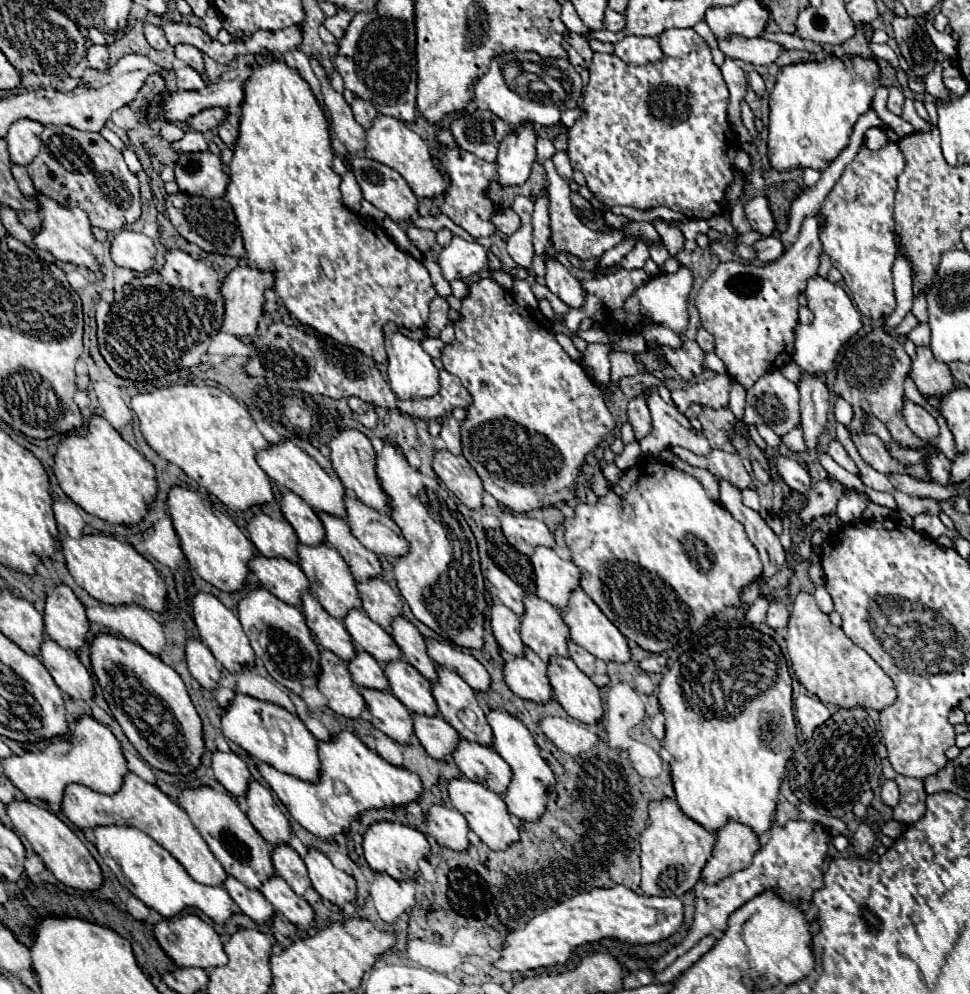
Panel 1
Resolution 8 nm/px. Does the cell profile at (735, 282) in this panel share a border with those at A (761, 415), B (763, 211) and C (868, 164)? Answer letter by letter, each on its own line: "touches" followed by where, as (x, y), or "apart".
A: touches (761, 376)
B: apart
C: touches (820, 231)

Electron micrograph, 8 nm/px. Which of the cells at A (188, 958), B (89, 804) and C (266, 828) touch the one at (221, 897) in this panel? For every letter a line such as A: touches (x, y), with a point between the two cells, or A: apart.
A: touches (179, 914)
B: touches (165, 849)
C: apart

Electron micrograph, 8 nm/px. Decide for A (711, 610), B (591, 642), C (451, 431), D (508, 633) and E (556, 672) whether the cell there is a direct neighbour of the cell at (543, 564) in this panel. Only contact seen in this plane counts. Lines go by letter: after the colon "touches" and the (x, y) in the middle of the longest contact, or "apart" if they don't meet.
A: touches (579, 572)
B: touches (569, 598)
C: apart
D: apart
E: apart

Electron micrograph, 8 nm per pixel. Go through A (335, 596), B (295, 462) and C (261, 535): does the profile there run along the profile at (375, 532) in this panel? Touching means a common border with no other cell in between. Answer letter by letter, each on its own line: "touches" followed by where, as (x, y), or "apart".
A: apart
B: touches (345, 505)
C: apart

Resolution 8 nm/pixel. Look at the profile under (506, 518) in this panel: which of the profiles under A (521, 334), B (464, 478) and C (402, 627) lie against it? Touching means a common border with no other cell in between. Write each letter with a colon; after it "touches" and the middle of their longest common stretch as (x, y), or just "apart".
A: touches (514, 511)
B: apart
C: apart

